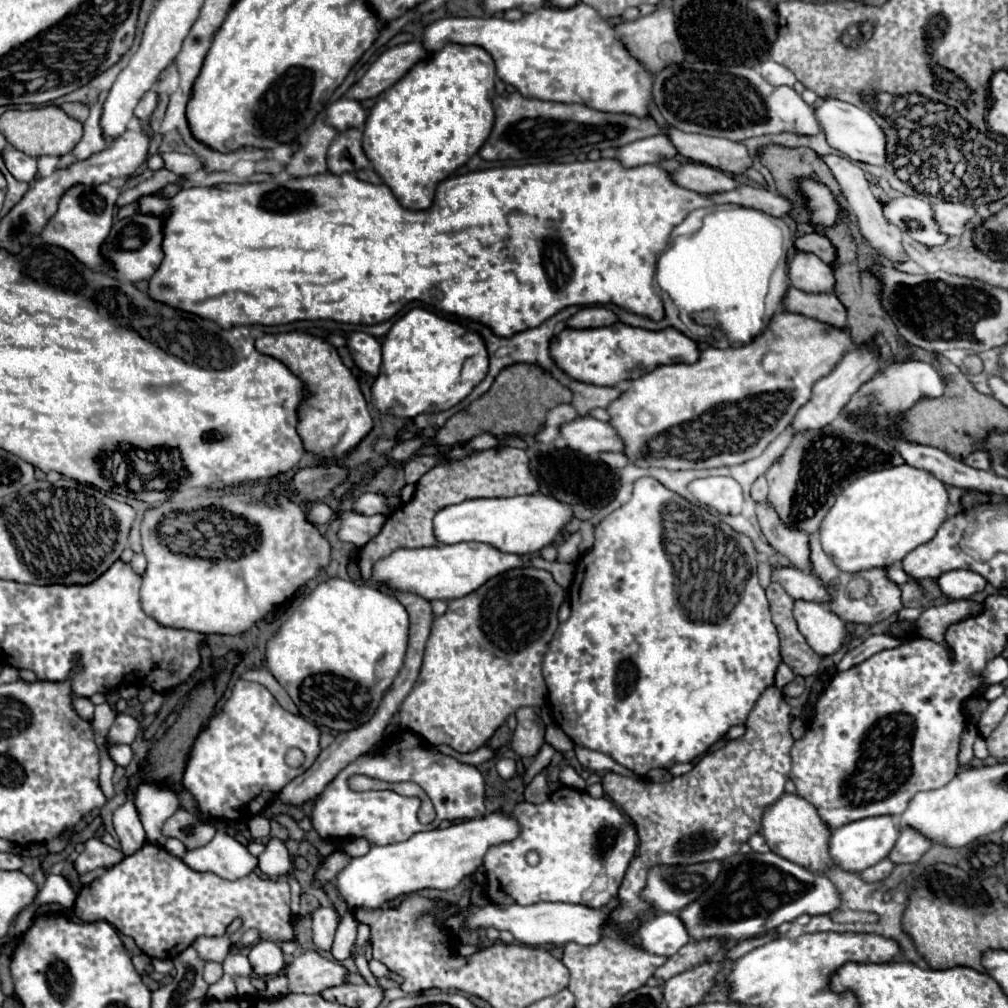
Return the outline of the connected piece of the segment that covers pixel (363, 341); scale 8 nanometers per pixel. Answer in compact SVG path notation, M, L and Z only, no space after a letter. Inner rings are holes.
M349 332L347 334L347 348L355 364L367 372L377 376L381 368L381 344L365 332Z

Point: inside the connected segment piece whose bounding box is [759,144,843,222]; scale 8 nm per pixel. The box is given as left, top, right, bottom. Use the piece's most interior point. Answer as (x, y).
(786, 164)

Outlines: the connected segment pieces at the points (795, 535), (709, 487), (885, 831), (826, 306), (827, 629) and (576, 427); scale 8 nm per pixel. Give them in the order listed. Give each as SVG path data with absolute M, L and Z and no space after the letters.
M767 502L757 504L757 518L767 542L795 568L803 570L805 574L813 574L813 564L809 558L809 536L801 530L785 526Z
M729 476L697 478L689 484L689 492L701 506L713 508L719 514L739 514L743 508L741 486Z
M877 816L877 818L863 818L861 822L851 822L849 826L841 826L831 832L829 836L829 856L841 868L849 872L861 872L881 858L885 858L897 836L899 836L899 820L895 816Z
M789 288L783 298L783 308L787 312L803 314L817 322L825 322L839 330L847 330L847 310L841 300L831 294L807 294L797 288Z
M795 600L793 616L799 632L819 656L835 654L847 636L845 624L819 602Z
M591 416L577 418L559 426L559 438L571 450L587 456L595 456L599 452L623 452L623 444L613 426L609 426L607 422L599 422Z

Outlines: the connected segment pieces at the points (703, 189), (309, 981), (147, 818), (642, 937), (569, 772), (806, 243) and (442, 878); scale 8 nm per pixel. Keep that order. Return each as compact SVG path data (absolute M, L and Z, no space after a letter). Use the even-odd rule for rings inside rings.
M685 162L677 170L669 172L669 176L681 188L689 188L699 194L713 194L737 188L737 182L731 176L699 162Z
M303 952L285 964L285 976L289 980L289 992L319 994L325 988L343 984L347 968L339 962L331 962L317 952Z
M145 782L135 792L135 808L141 816L149 842L163 844L165 836L161 834L161 826L169 816L173 816L173 812L179 810L177 794L167 788L159 788L157 784Z
M657 914L641 922L631 942L649 954L673 956L689 942L689 934L677 914Z
M573 766L561 768L561 772L559 772L559 782L561 782L563 786L571 786L571 788L577 788L577 790L585 790L585 780L575 772Z
M807 234L807 236L797 238L795 248L801 252L813 252L815 256L819 256L829 266L833 266L835 258L837 258L835 246L829 242L829 238L821 236L821 234Z
M493 812L485 818L475 818L449 828L417 832L409 840L389 846L373 846L365 856L353 858L333 880L339 896L347 908L377 910L385 902L411 894L423 888L449 890L455 888L463 876L471 876L481 864L489 846L509 842L519 834L519 824L503 812Z

